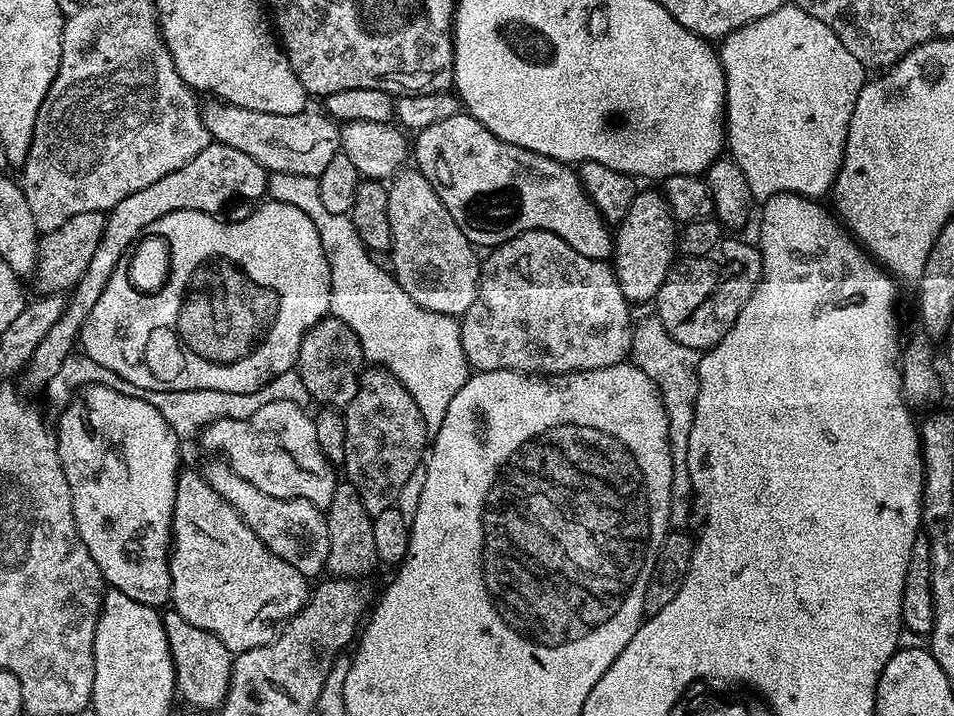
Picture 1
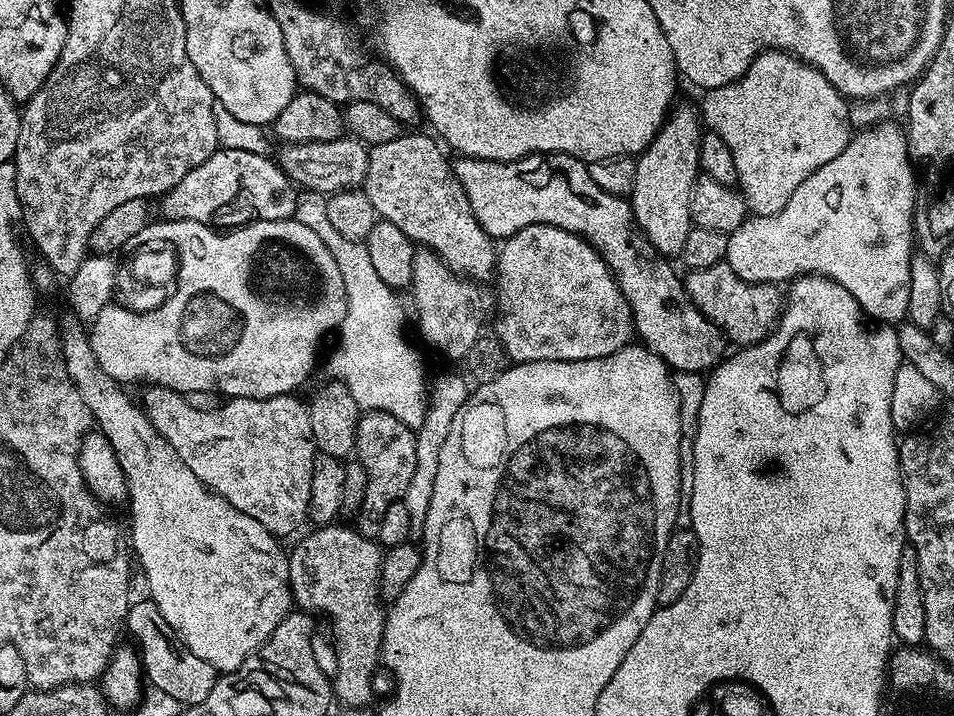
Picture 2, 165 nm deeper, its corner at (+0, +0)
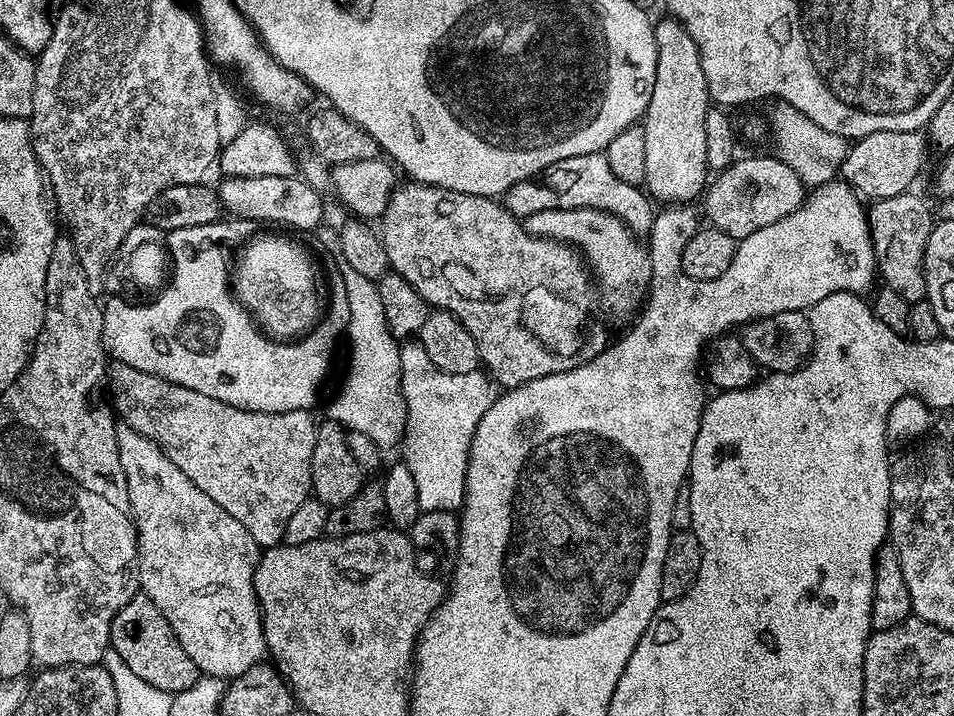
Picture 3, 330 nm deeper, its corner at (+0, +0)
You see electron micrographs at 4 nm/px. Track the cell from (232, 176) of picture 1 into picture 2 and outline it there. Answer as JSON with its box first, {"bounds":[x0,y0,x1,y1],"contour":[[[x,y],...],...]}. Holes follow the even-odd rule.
{"bounds":[159,148,298,225],"contour":[[[228,148],[217,150],[202,162],[202,166],[194,166],[178,186],[174,186],[169,192],[159,197],[161,217],[164,220],[193,220],[199,224],[211,225],[212,219],[227,206],[231,200],[236,200],[241,196],[242,199],[252,199],[256,203],[257,220],[290,220],[296,214],[296,198],[298,195],[297,185],[280,169],[279,163],[275,159],[267,160],[260,152],[251,152],[248,148]]]}

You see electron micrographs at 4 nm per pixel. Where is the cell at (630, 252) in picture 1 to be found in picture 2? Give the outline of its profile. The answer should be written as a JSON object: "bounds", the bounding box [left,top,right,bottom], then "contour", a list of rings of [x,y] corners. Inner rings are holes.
{"bounds":[630,103,702,258],"contour":[[[677,103],[669,111],[664,125],[658,130],[658,134],[646,146],[646,150],[635,157],[636,173],[634,174],[634,190],[630,197],[632,205],[632,219],[636,221],[636,227],[640,229],[644,239],[649,240],[662,255],[669,258],[679,257],[682,246],[686,243],[686,234],[690,234],[693,222],[690,218],[690,194],[696,184],[700,170],[700,138],[702,135],[702,117],[695,107],[688,104]]]}

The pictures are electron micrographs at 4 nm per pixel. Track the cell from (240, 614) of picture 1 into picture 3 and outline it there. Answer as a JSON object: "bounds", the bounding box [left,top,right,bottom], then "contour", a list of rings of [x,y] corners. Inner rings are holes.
{"bounds":[116,422,266,682],"contour":[[[123,422],[116,425],[116,437],[118,438],[118,458],[122,462],[122,470],[126,474],[132,523],[136,525],[136,564],[140,568],[140,586],[143,595],[148,596],[150,602],[154,602],[154,606],[158,606],[158,610],[162,610],[162,614],[166,618],[166,622],[170,622],[170,630],[174,630],[182,650],[186,650],[186,654],[190,654],[190,662],[194,662],[194,666],[198,666],[198,670],[203,675],[213,676],[225,682],[235,682],[242,674],[246,674],[246,670],[261,663],[266,656],[264,621],[260,618],[260,603],[256,601],[254,594],[254,572],[260,561],[262,549],[254,542],[254,538],[250,538],[250,530],[246,530],[246,526],[242,526],[242,522],[238,522],[238,518],[230,518],[230,514],[226,514],[226,510],[222,510],[222,506],[218,506],[218,502],[214,502],[214,498],[202,494],[202,490],[198,490],[198,486],[194,486],[194,482],[190,482],[190,478],[186,478],[186,474],[182,474],[182,470],[178,470],[178,466],[174,466],[174,462],[170,462],[168,455],[150,437],[143,436],[141,432]]]}

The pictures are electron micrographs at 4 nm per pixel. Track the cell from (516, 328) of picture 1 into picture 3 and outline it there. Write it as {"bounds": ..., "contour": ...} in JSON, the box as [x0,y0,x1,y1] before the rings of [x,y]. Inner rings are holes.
{"bounds":[523,208,652,316],"contour":[[[543,208],[536,214],[523,217],[524,229],[532,236],[541,236],[547,240],[557,240],[559,244],[567,244],[576,249],[586,261],[591,275],[598,287],[598,304],[612,316],[628,316],[632,311],[645,303],[652,282],[652,267],[648,257],[648,249],[641,237],[631,232],[618,217],[598,208]]]}

